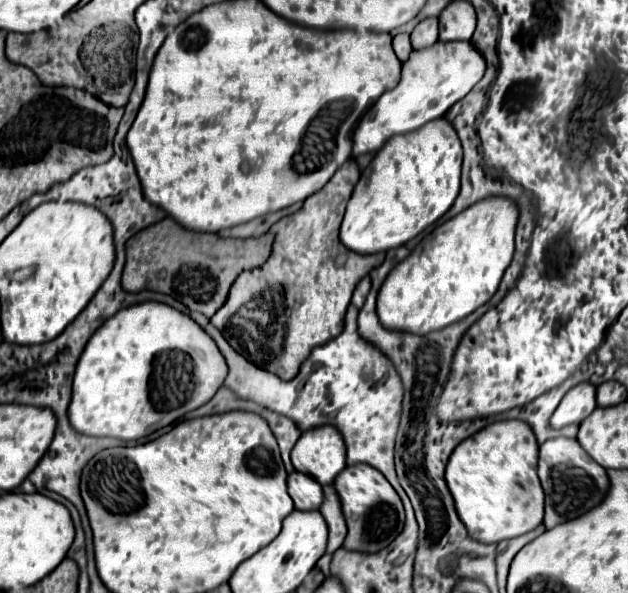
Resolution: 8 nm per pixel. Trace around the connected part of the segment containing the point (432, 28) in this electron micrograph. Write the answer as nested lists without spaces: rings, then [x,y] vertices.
[[[434,17],[420,21],[410,37],[412,37],[412,47],[416,51],[434,45],[438,41],[438,21]]]

